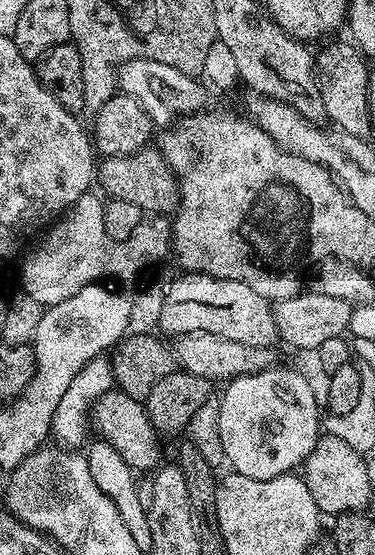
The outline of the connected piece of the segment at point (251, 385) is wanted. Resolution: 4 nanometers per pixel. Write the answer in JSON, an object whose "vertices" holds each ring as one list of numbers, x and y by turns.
{"vertices":[[274,365,267,371,228,380,226,387,229,388,226,389,225,396,219,399,218,437,228,466,236,474,252,479,274,479,290,474,304,464,305,458,317,444,319,432,323,427,323,415,322,412,317,412,319,399,318,396,317,399,313,396,312,385,300,383,300,379,299,372]]}

